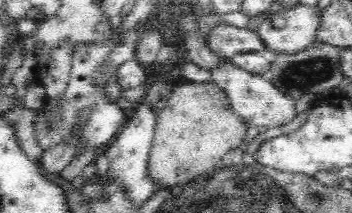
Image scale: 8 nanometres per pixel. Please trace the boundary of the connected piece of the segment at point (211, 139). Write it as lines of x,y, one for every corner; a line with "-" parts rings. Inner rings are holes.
214,82
189,83
171,90
165,107
157,114
152,150
149,151
146,174
157,188
187,183
195,178
210,174
216,170
224,156
232,150
241,148
248,127
232,110
228,97

